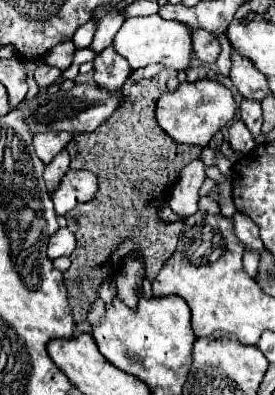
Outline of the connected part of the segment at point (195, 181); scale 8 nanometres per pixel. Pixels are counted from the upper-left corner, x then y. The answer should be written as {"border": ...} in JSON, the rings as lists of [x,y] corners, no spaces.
{"border":[[[196,159],[182,169],[178,181],[172,185],[172,191],[168,195],[168,205],[178,217],[190,217],[198,211],[198,197],[200,197],[198,191],[206,179],[204,169],[206,169],[204,163]]]}

